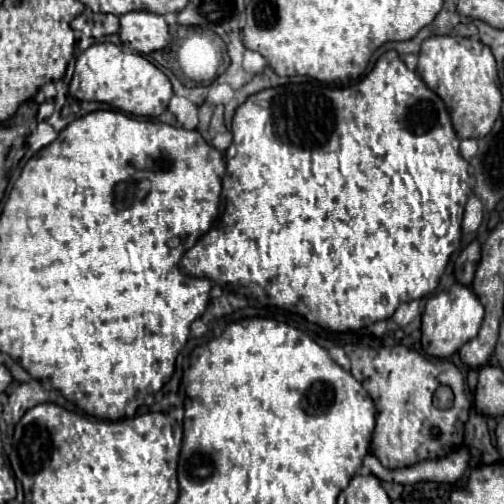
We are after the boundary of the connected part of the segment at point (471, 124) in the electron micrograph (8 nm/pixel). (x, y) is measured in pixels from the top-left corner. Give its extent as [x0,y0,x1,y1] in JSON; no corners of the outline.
[417,36,501,138]

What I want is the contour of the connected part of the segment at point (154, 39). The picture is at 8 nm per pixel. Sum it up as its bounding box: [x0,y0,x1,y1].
[119,12,171,54]

